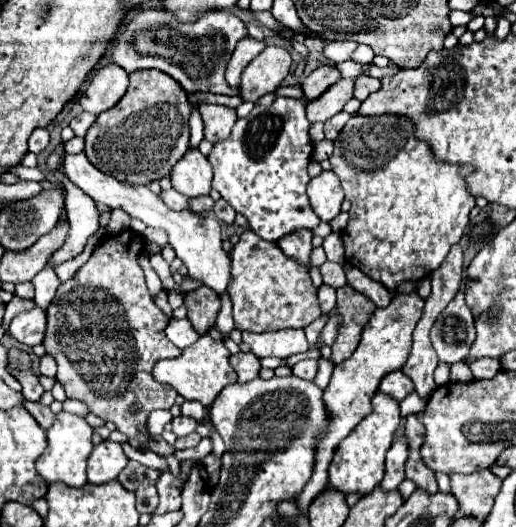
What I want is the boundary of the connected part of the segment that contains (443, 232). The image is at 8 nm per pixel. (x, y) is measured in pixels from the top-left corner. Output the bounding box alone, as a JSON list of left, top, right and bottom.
[329,115,475,291]

